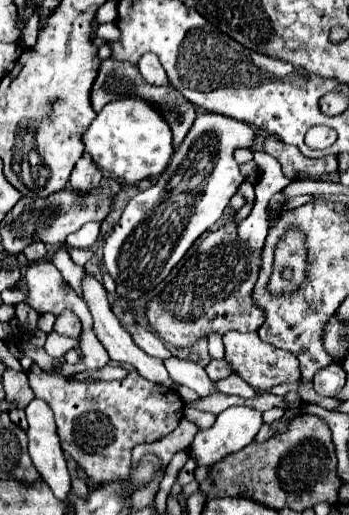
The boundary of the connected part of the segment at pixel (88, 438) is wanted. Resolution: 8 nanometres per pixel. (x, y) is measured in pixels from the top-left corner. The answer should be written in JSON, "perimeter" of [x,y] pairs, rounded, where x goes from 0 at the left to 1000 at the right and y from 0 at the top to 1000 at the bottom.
{"perimeter":[[[89,713],[83,748],[100,771],[129,775],[158,802],[175,872],[249,918],[261,938],[352,938],[370,946],[375,876],[398,860],[438,860],[484,845],[524,810],[513,763],[473,759],[370,720],[347,740],[192,740],[181,728],[135,728]]]}

